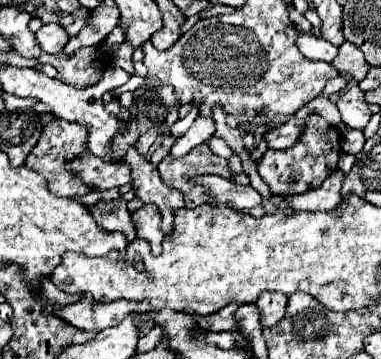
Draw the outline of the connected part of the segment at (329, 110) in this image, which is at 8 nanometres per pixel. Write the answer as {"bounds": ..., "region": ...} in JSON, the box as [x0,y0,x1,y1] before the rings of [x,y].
{"bounds":[295,97,341,127],"region":[[[317,97],[317,99],[313,99],[313,103],[307,103],[295,117],[301,117],[303,119],[303,117],[307,117],[311,113],[319,113],[333,127],[337,127],[341,123],[339,111],[337,111],[335,103],[329,101],[329,97]]]}

